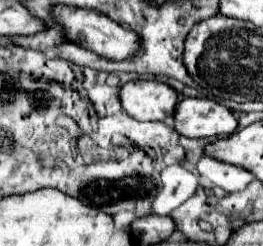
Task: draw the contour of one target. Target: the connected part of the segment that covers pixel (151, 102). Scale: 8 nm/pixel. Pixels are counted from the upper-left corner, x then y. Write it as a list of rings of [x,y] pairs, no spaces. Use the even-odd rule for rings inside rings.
[[[134,80],[120,88],[122,108],[136,120],[170,122],[178,104],[178,92],[158,80]]]

